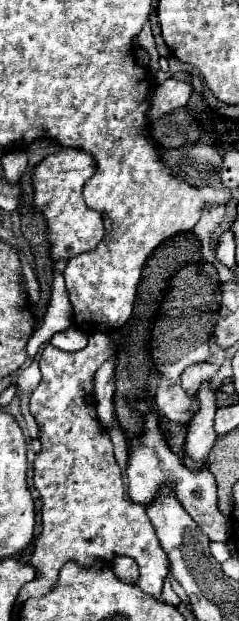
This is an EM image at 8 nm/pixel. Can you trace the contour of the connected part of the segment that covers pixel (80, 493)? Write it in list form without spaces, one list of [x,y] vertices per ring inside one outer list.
[[[108,333],[90,335],[88,345],[74,353],[56,349],[54,345],[46,345],[46,349],[42,351],[42,359],[39,361],[42,381],[30,397],[30,413],[34,415],[40,427],[40,441],[42,441],[42,453],[34,461],[34,487],[42,495],[42,533],[34,541],[34,547],[28,557],[28,563],[40,571],[40,579],[30,581],[20,589],[20,595],[18,595],[20,603],[26,601],[28,597],[46,595],[54,587],[58,571],[66,561],[74,559],[80,565],[92,565],[96,559],[112,559],[116,555],[132,557],[140,567],[138,585],[142,587],[142,591],[154,597],[156,601],[164,603],[162,583],[168,573],[168,559],[162,553],[158,539],[154,537],[154,527],[150,525],[150,519],[146,517],[144,507],[124,499],[122,473],[114,459],[112,441],[110,441],[110,435],[102,429],[96,417],[96,409],[94,409],[92,377],[100,365],[104,365],[116,355],[116,351],[118,347],[112,343]]]

